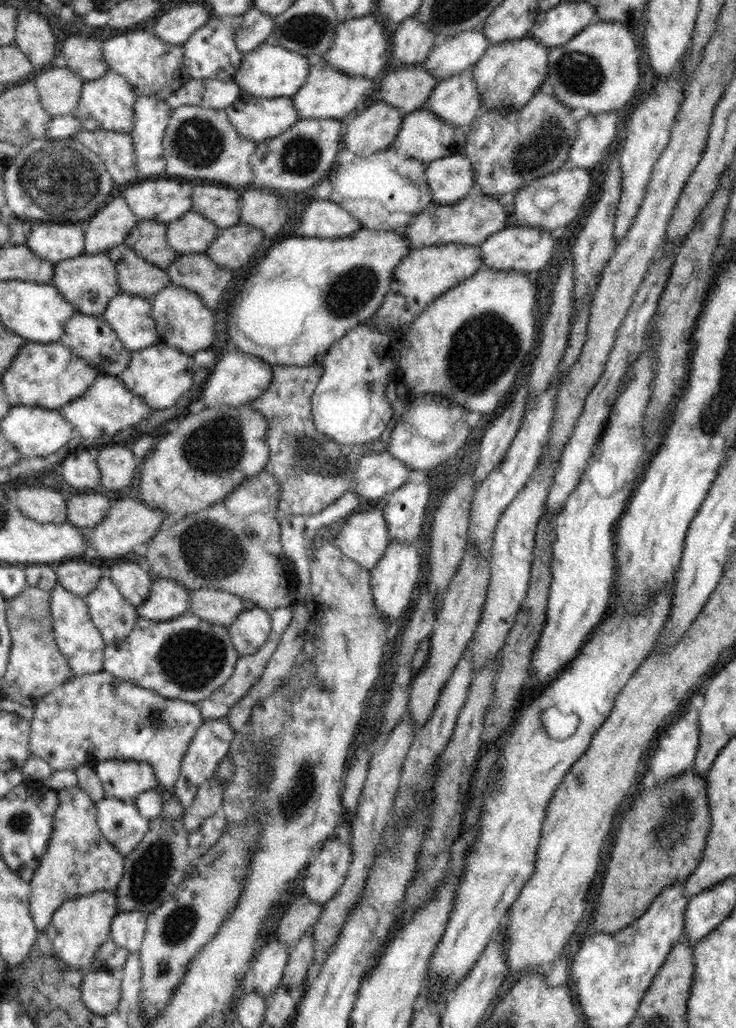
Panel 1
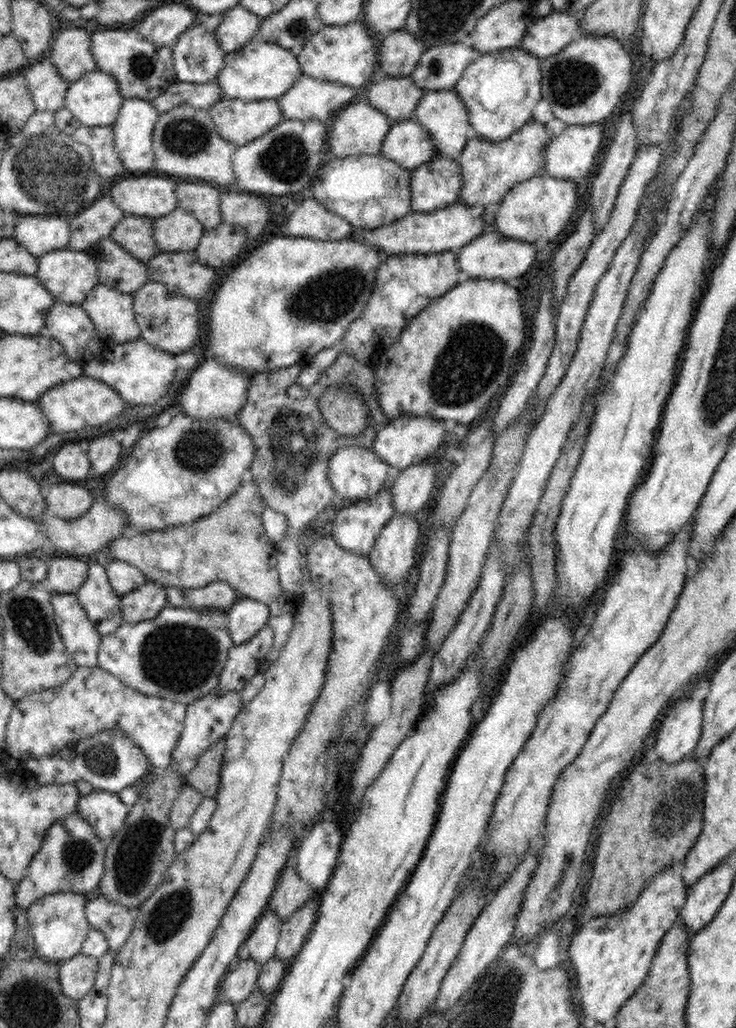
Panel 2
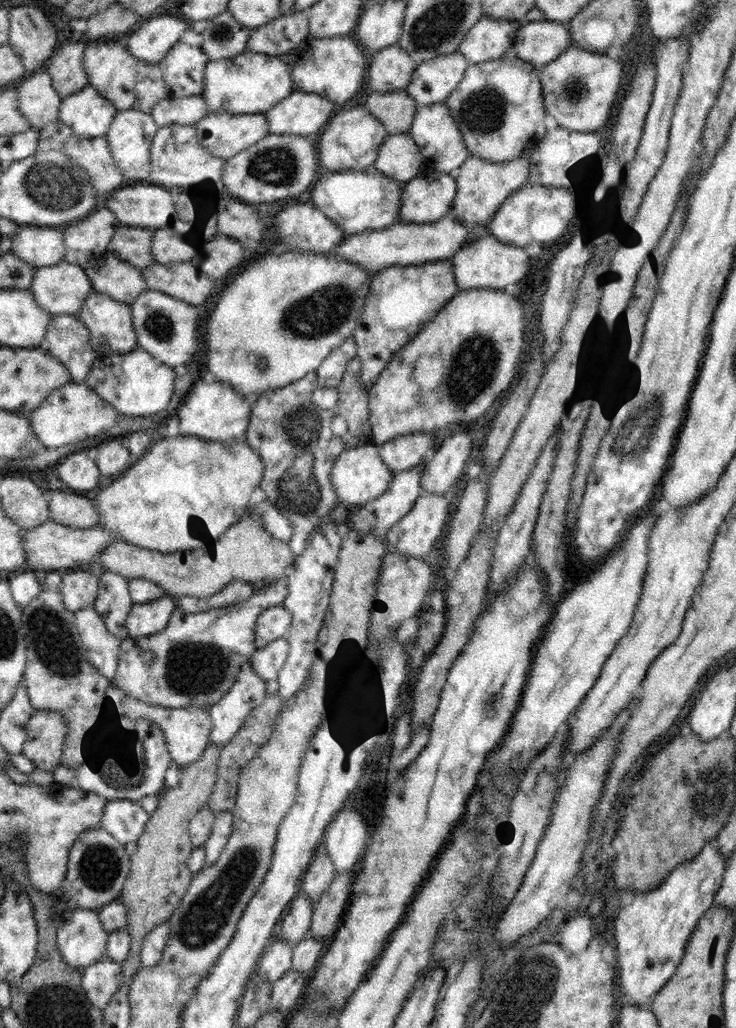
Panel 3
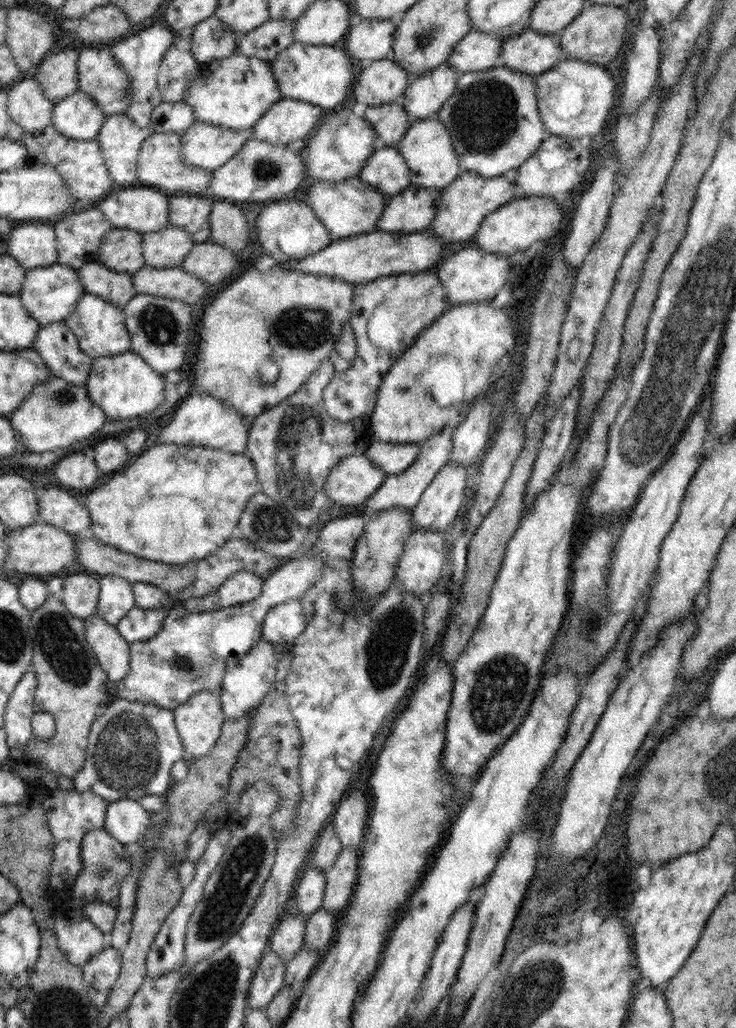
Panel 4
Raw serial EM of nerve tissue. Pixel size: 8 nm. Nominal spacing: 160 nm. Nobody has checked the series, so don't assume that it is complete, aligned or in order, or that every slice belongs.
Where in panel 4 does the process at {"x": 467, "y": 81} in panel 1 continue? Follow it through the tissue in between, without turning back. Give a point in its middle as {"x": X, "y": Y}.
{"x": 428, "y": 149}

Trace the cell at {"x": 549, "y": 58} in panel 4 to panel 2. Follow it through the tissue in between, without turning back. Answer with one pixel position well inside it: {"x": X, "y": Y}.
{"x": 551, "y": 34}

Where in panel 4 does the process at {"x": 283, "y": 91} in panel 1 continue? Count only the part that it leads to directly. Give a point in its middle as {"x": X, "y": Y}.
{"x": 233, "y": 94}

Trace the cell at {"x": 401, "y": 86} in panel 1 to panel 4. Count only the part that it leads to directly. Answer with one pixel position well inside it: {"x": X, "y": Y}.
{"x": 391, "y": 121}

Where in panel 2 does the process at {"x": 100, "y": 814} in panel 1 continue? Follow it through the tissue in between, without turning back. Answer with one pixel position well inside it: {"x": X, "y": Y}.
{"x": 104, "y": 811}

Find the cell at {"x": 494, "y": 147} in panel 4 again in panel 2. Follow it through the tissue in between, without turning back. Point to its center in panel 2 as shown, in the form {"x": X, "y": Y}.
{"x": 521, "y": 72}

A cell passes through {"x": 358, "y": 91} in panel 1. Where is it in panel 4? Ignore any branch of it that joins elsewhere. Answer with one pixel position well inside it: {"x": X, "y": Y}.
{"x": 288, "y": 121}

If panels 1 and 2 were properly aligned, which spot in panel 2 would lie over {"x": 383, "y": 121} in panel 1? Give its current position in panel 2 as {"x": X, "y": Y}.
{"x": 380, "y": 118}

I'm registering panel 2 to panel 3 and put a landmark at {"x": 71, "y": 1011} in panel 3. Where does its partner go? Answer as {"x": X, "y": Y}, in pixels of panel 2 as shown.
{"x": 49, "y": 1002}

